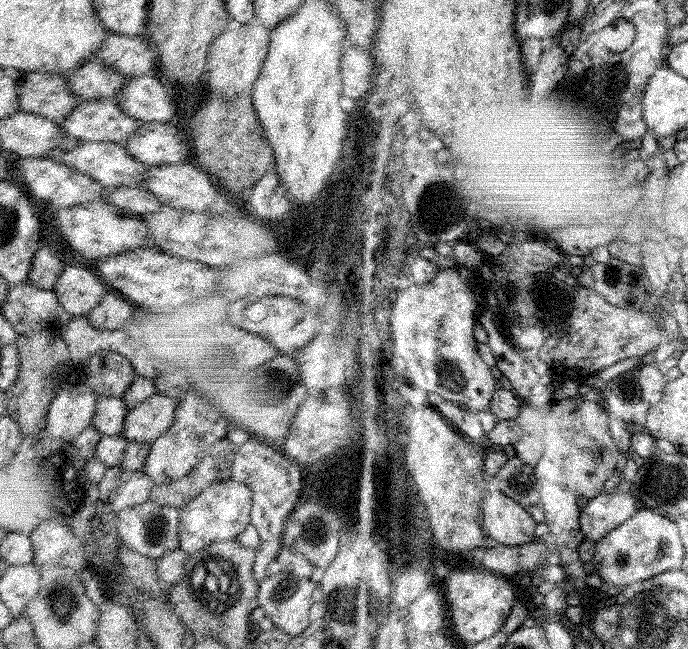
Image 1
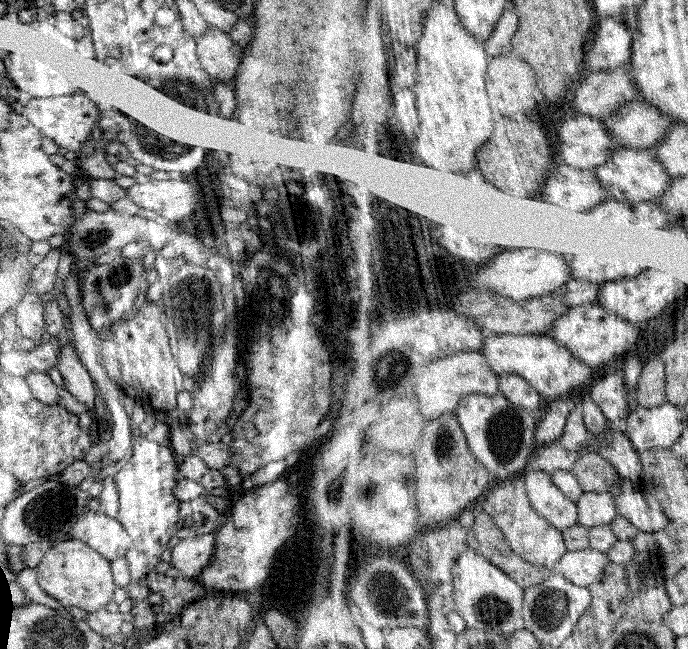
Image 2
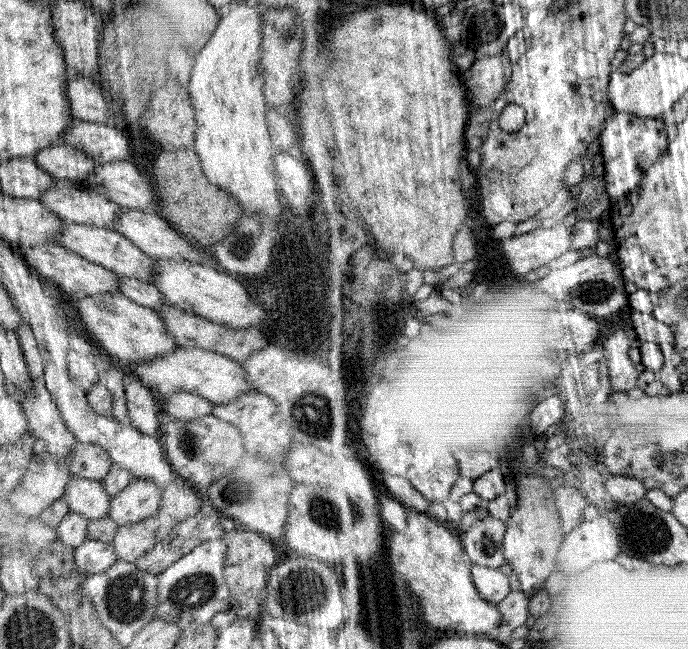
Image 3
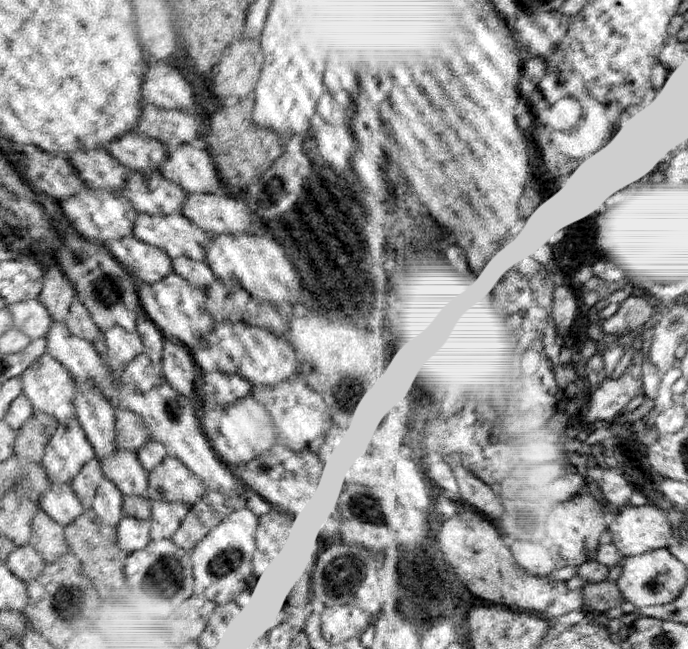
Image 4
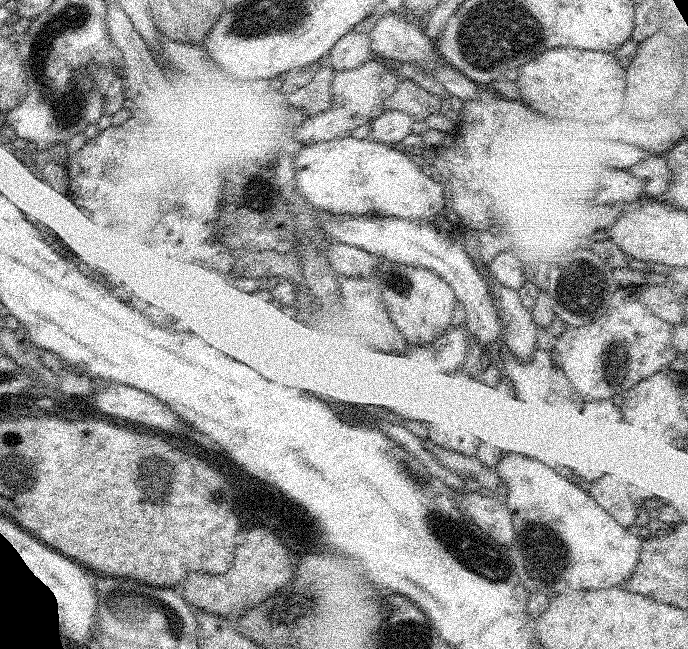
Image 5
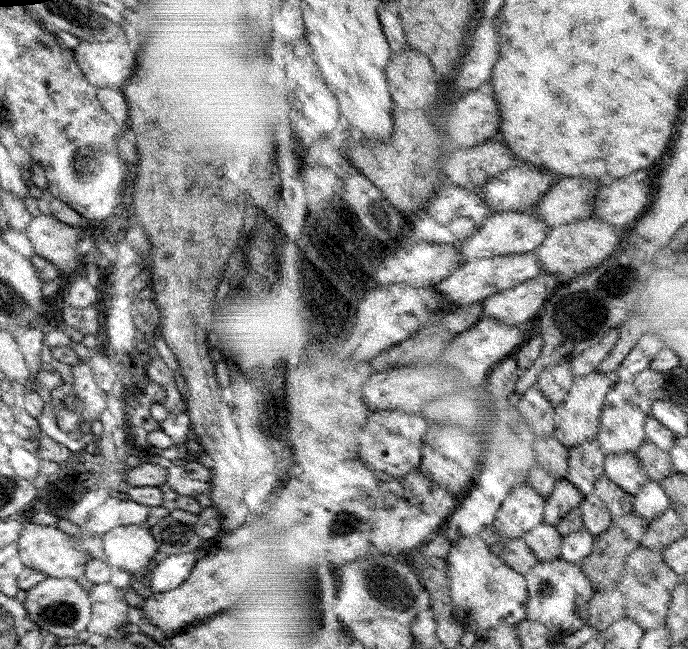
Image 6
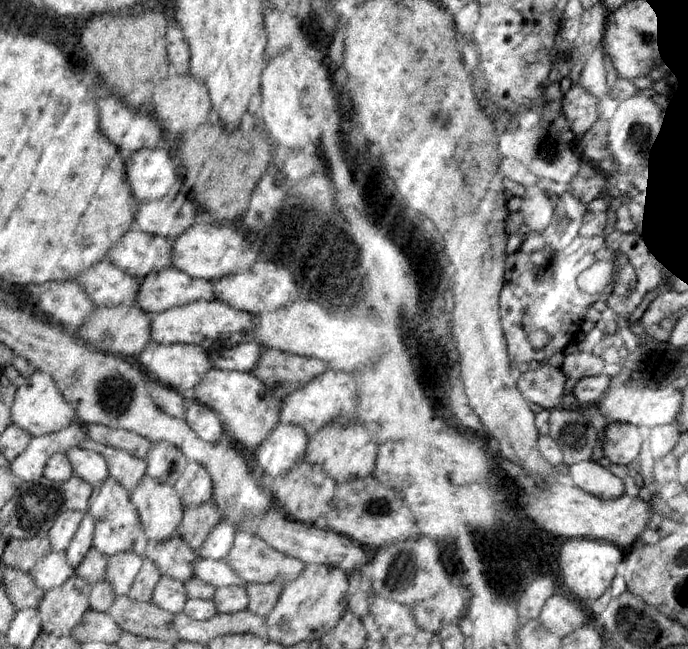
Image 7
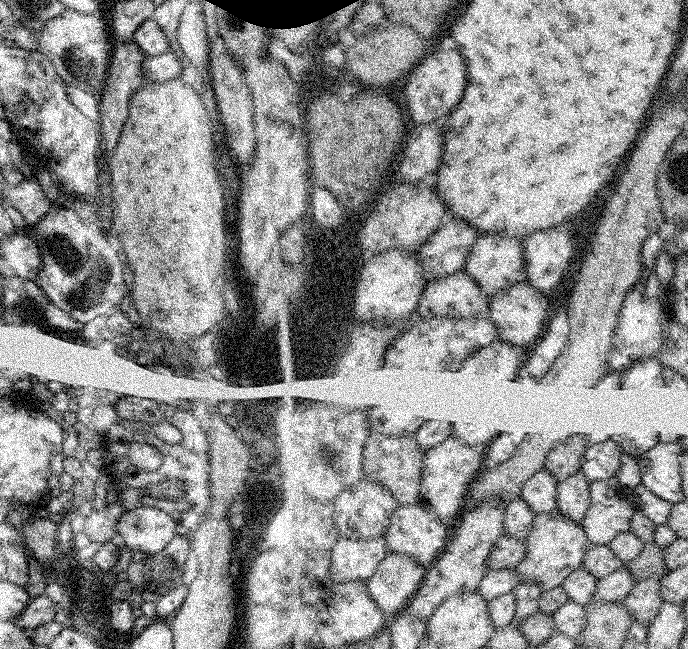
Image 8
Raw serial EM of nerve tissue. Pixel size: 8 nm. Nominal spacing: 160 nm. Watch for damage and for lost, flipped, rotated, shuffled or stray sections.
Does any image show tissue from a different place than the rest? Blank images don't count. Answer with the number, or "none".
5

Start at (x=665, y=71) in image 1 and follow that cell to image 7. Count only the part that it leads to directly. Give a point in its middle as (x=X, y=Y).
(x=637, y=32)

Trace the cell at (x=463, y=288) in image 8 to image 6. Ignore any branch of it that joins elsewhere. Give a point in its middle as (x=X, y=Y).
(x=514, y=233)

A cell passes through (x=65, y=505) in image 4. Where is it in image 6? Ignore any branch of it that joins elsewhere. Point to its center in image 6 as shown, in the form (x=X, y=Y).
(x=652, y=500)

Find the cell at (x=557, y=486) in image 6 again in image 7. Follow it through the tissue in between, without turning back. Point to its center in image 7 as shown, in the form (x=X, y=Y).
(x=218, y=572)

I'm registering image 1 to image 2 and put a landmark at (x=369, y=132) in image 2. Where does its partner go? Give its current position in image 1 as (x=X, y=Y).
(x=391, y=121)

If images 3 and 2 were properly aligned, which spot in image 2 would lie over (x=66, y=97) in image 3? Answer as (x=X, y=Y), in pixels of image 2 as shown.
(x=618, y=54)

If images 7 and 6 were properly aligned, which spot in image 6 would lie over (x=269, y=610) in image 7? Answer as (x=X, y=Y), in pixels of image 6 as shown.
(x=527, y=575)

